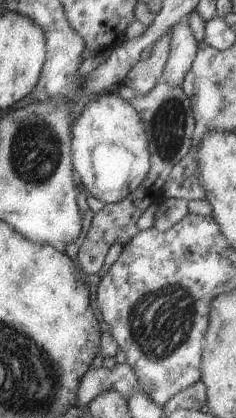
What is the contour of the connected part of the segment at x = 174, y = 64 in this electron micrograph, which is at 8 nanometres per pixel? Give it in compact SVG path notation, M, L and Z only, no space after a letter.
M186 18L178 21L170 29L170 35L172 35L170 54L161 81L174 85L174 87L182 87L184 77L190 71L196 58L198 42L194 38L190 23Z

